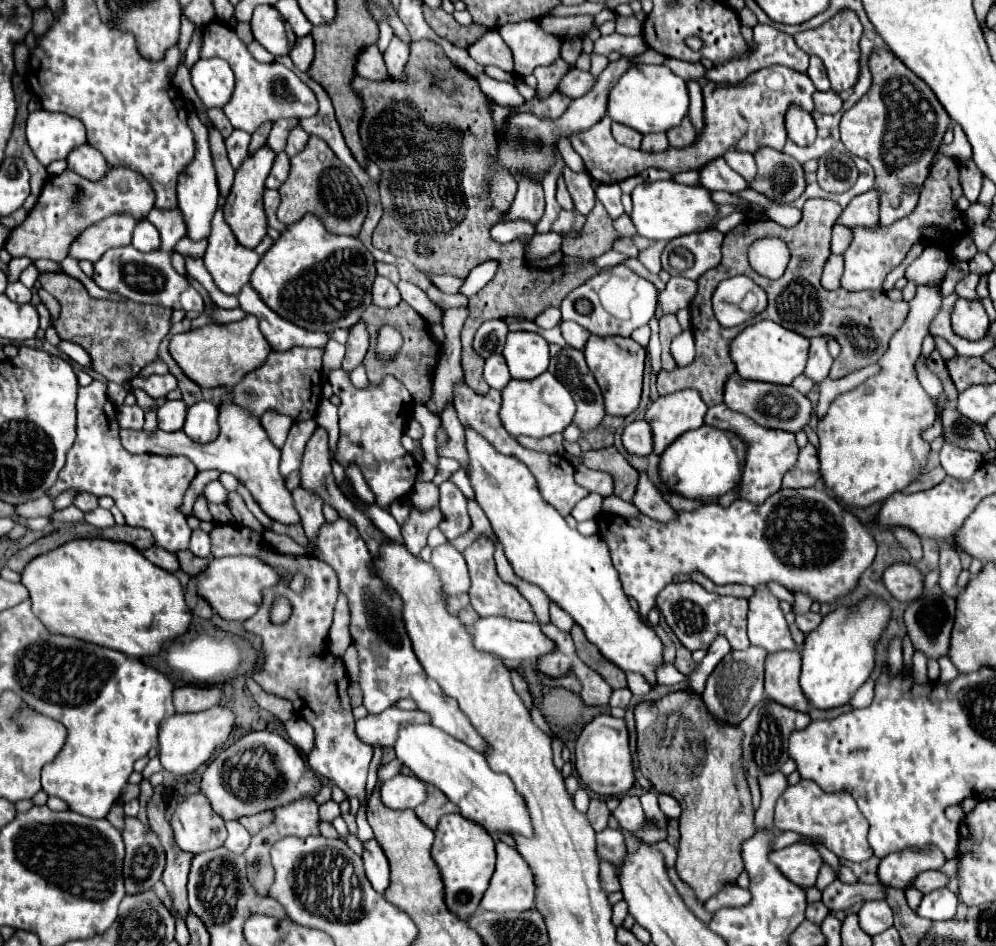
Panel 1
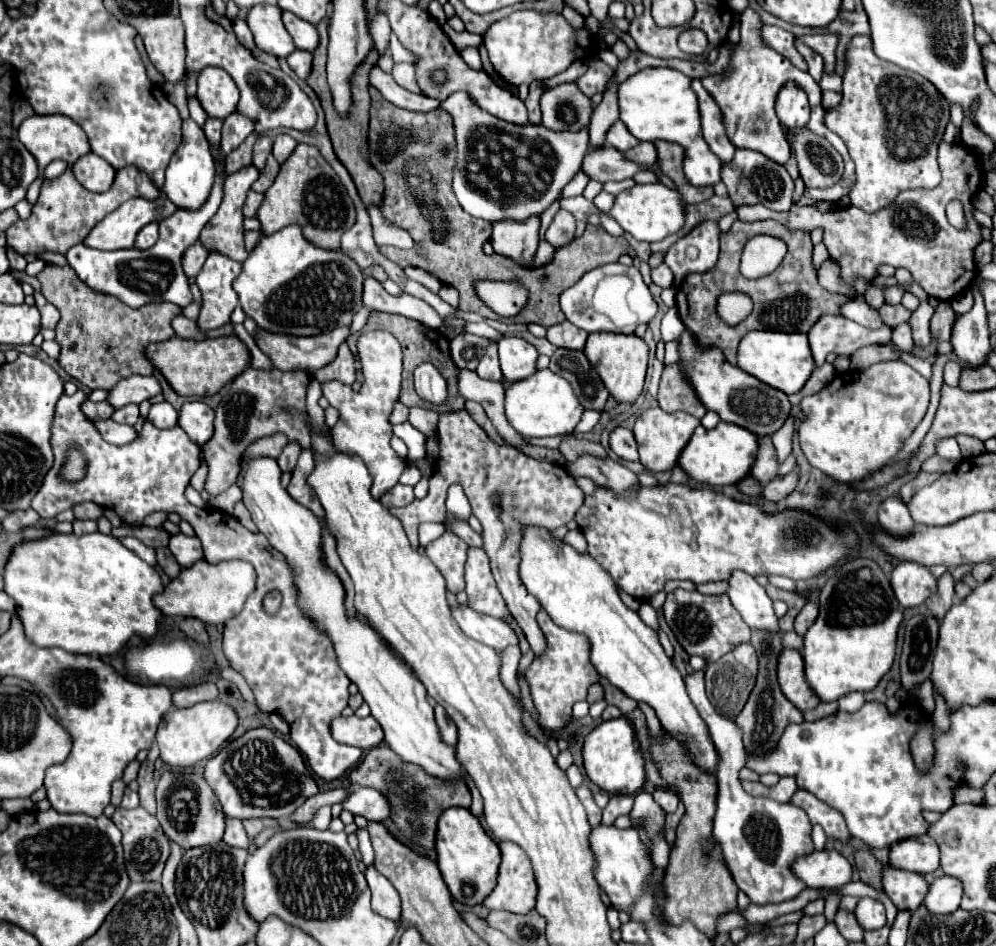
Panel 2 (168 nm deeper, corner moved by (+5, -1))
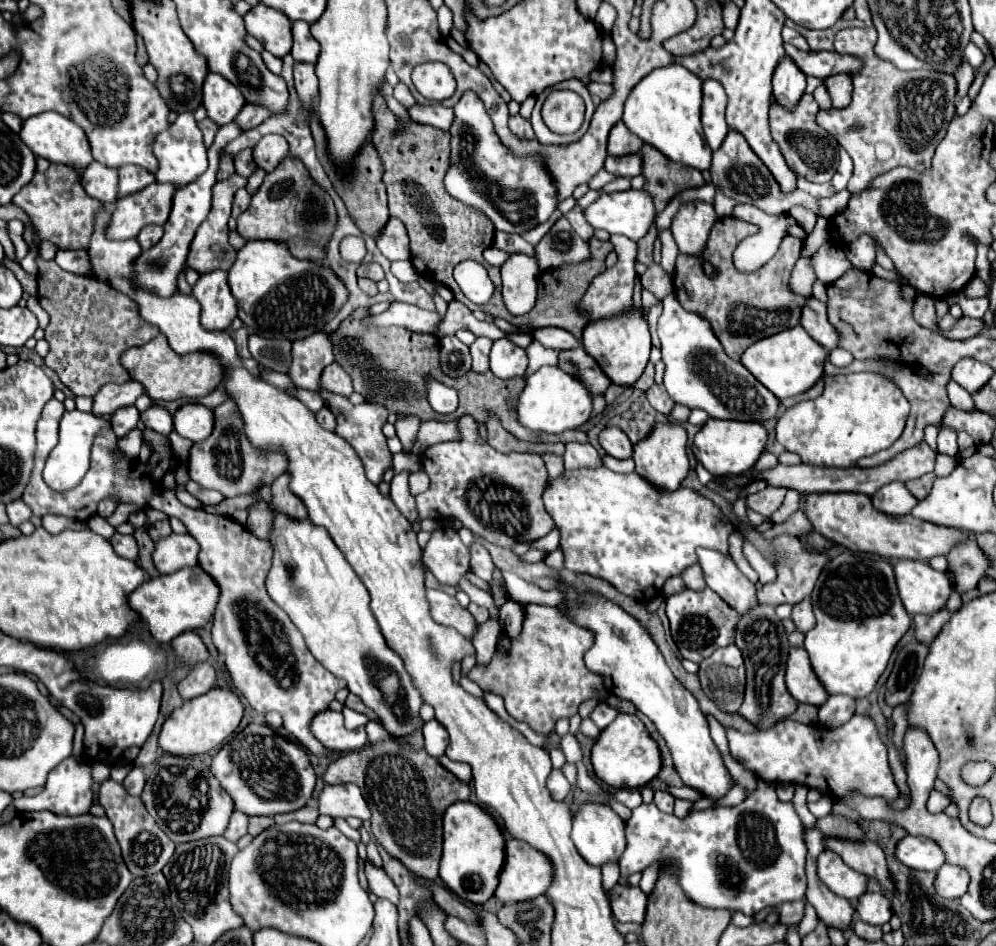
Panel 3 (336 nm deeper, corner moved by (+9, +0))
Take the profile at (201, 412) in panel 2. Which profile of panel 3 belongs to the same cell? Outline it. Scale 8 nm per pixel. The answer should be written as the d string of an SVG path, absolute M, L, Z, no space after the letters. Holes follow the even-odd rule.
M184 404L176 414L174 414L174 430L192 440L192 442L200 442L206 440L212 434L212 410L208 410L202 404Z

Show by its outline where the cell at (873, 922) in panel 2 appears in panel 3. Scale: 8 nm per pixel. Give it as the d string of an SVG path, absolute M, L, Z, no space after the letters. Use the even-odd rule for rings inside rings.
M867 892L862 895L856 906L856 912L858 912L860 920L864 920L866 924L874 924L874 926L882 926L890 918L888 900L883 893ZM880 906L884 906L884 908L880 908Z

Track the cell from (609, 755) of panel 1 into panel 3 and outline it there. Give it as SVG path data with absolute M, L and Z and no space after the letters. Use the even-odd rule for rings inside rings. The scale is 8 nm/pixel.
M618 714L612 724L608 724L592 746L592 768L594 774L610 788L640 788L646 786L660 770L660 750L656 742L648 736L646 726L638 716Z

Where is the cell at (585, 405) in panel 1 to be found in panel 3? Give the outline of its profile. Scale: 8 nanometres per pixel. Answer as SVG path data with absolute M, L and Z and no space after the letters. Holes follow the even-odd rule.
M582 346L572 348L572 350L562 350L558 354L558 368L582 380L582 384L592 396L604 394L606 388L610 386L610 380L606 378L606 374L600 370L596 360L584 352Z

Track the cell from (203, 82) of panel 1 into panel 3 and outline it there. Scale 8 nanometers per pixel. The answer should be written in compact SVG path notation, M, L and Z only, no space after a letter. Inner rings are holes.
M208 72L202 86L202 106L206 108L208 118L222 126L230 124L238 116L244 106L244 96L224 76Z

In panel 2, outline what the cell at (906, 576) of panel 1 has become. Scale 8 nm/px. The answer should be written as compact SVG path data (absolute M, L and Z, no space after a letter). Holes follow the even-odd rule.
M898 563L890 575L892 589L904 609L922 605L938 589L938 579L920 563Z

